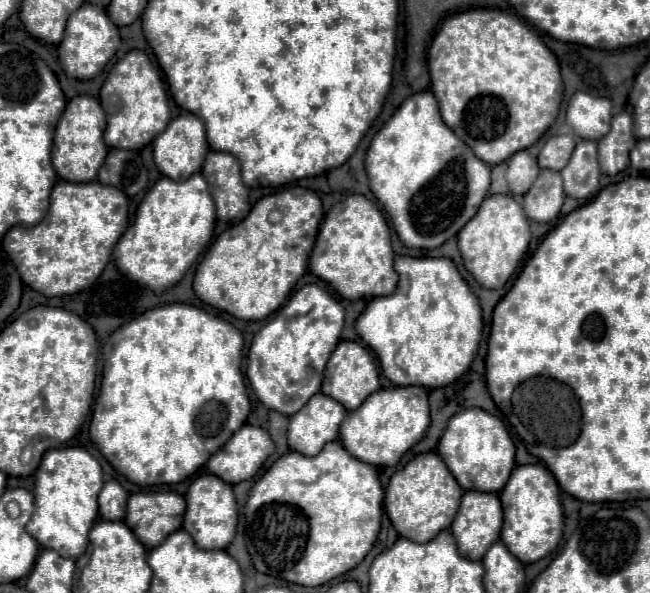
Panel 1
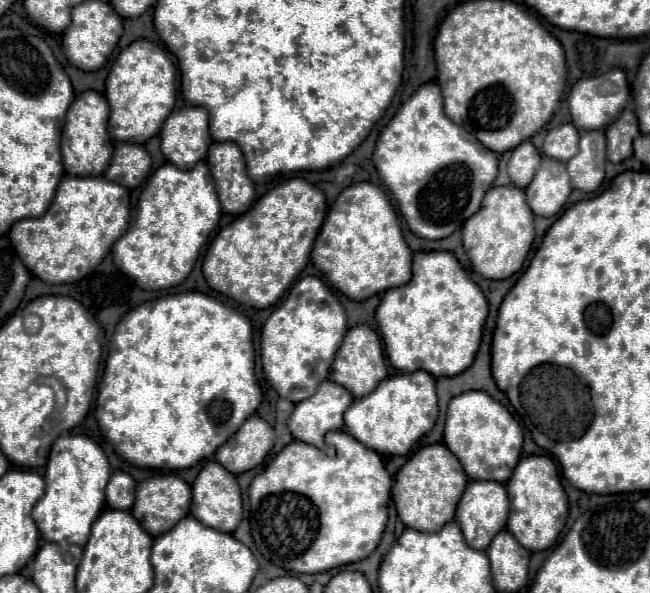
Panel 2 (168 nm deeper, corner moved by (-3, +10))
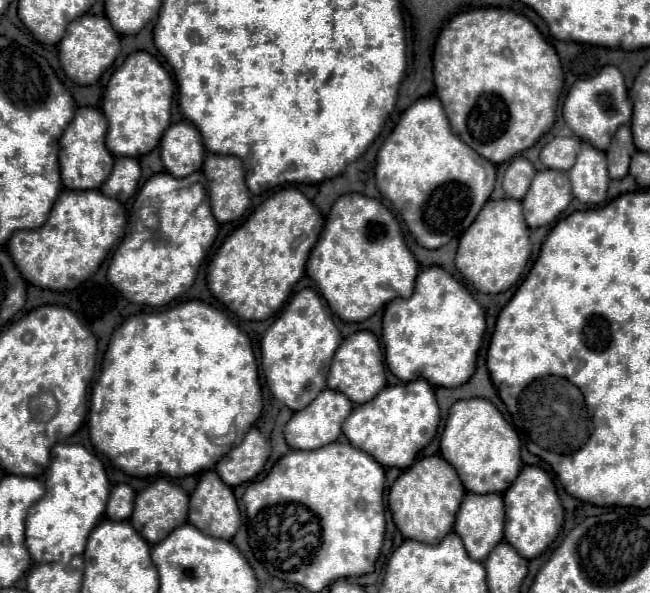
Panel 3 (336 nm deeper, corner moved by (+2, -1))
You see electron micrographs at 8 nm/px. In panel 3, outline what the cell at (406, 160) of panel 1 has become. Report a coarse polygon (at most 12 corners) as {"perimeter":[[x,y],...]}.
{"perimeter":[[436,95],[402,113],[378,191],[418,245],[460,237],[496,167]]}

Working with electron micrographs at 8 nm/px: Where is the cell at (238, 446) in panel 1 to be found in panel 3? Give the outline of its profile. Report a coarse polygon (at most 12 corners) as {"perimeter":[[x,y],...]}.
{"perimeter":[[252,427],[216,463],[230,487],[262,473],[268,439]]}

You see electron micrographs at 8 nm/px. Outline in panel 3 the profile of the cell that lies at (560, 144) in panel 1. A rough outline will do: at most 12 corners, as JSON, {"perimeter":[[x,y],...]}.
{"perimeter":[[554,137],[540,151],[548,169],[568,171],[578,155],[578,141]]}

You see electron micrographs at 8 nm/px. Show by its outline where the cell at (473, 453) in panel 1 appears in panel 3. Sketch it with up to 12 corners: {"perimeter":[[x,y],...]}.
{"perimeter":[[486,399],[450,407],[442,457],[472,493],[504,493],[520,439]]}

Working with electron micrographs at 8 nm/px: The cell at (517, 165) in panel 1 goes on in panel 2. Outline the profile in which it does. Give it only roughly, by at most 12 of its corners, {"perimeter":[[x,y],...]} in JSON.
{"perimeter":[[529,140],[513,150],[507,172],[517,188],[527,188],[541,164]]}

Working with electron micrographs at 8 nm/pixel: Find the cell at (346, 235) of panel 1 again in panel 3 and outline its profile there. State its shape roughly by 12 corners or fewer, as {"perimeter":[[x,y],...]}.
{"perimeter":[[350,193],[306,274],[342,321],[412,295],[396,217]]}

